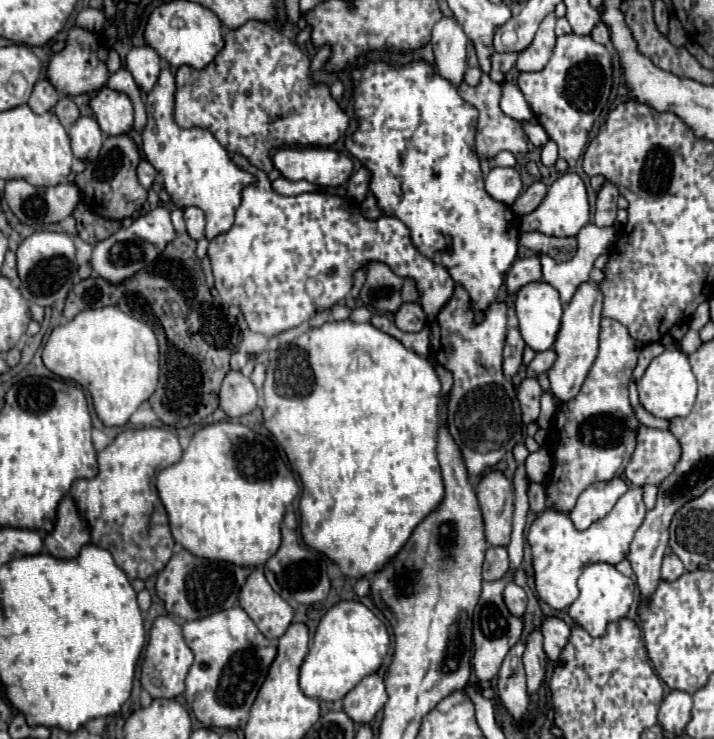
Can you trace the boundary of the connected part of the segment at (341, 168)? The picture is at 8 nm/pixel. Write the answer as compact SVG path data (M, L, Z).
M280 148L272 164L286 180L308 180L324 188L342 186L352 174L352 160L332 148Z

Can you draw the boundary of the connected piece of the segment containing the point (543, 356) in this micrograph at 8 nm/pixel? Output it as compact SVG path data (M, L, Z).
M544 350L544 352L536 352L534 360L528 364L526 372L530 376L530 370L534 370L534 374L540 374L540 372L548 372L548 368L554 364L556 360L556 352L554 350Z

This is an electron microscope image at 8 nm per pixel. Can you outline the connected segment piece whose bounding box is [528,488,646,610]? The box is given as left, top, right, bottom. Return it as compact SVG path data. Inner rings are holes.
M630 488L602 520L596 520L586 530L576 530L566 512L546 506L528 530L528 544L532 548L534 566L534 586L538 596L554 610L568 608L578 598L576 580L582 574L582 568L598 562L618 564L620 560L624 560L628 554L628 546L644 520L644 514L646 506L642 502L640 488Z

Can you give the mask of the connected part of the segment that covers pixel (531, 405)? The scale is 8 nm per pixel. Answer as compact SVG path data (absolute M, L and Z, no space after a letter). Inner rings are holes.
M524 378L520 382L520 386L518 386L518 400L520 400L522 422L524 424L536 422L536 418L540 414L540 396L542 396L542 388L540 388L536 378Z

